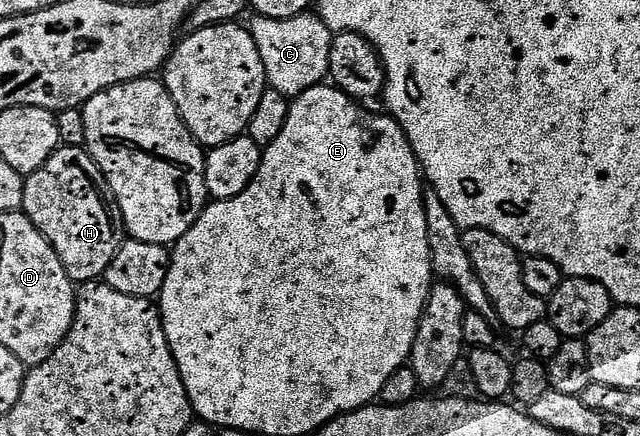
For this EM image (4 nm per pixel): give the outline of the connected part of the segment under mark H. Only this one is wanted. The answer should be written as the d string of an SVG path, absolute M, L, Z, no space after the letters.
M63 146L57 148L54 155L45 162L37 172L31 173L24 181L24 207L22 209L24 215L30 218L30 222L34 222L34 226L42 233L50 242L50 246L58 254L58 258L62 262L62 266L68 271L68 277L73 282L96 282L101 279L106 270L106 266L110 266L110 262L114 258L114 254L120 248L126 239L126 229L120 218L120 209L116 207L116 200L112 197L110 186L106 182L106 178L102 174L102 170L94 162L94 158L84 148L65 148Z

